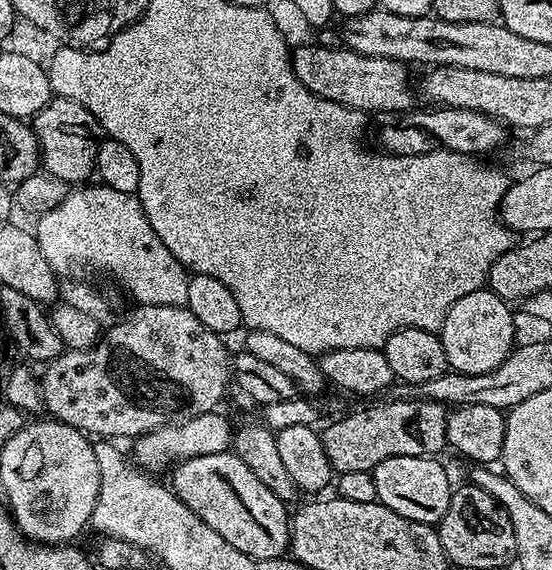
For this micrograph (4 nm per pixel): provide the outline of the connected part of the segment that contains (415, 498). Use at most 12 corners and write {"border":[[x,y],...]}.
{"border":[[388,457],[372,472],[378,502],[438,524],[452,482],[434,457]]}

